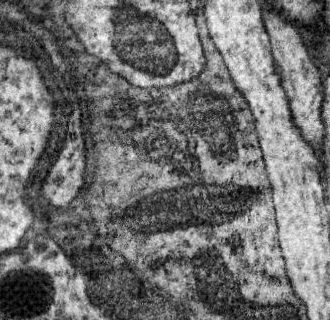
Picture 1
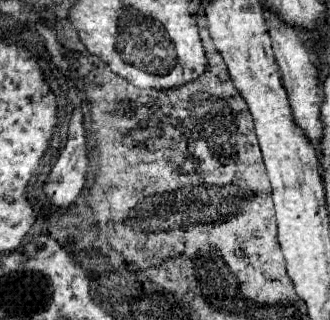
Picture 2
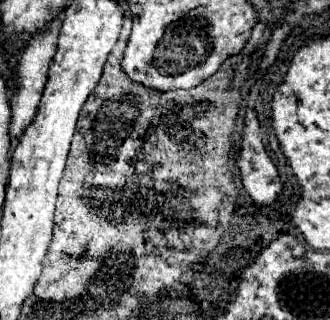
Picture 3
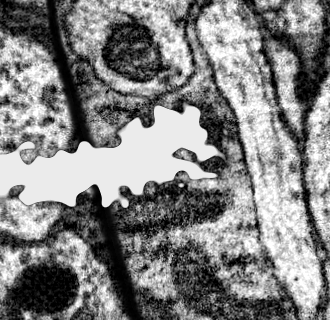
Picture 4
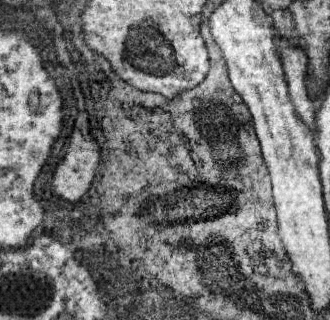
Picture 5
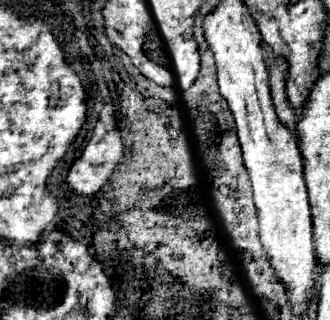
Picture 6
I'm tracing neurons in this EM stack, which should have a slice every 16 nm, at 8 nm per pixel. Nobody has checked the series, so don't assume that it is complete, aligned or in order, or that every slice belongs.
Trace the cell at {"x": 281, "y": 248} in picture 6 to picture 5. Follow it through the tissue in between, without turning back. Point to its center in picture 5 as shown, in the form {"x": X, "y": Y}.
{"x": 241, "y": 26}

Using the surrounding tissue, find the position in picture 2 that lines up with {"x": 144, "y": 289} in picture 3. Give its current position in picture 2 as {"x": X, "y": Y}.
{"x": 185, "y": 289}

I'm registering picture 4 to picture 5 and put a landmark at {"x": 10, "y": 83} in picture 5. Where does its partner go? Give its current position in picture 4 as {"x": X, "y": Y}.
{"x": 23, "y": 80}

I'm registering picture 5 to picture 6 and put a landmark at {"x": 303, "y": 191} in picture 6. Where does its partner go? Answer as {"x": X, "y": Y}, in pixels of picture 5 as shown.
{"x": 317, "y": 186}

